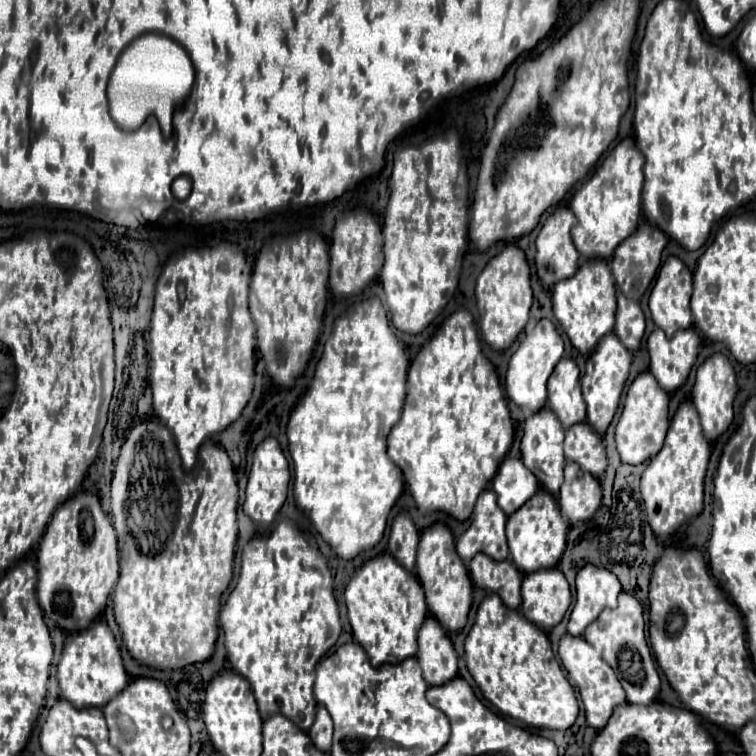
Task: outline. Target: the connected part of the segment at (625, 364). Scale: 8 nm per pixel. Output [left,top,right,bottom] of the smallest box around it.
[581,334,633,436]

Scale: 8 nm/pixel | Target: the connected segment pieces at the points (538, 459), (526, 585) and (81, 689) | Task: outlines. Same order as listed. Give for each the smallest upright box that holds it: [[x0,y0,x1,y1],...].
[[521,408,565,496],[521,568,571,632],[57,620,129,710]]

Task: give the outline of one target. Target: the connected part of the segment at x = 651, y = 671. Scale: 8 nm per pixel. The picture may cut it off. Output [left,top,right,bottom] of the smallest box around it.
[583,592,659,704]

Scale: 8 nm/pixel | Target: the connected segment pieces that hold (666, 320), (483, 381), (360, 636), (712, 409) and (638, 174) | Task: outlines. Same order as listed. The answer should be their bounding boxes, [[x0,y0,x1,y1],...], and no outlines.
[[649,256,693,338],[387,310,513,522],[345,554,427,668],[691,354,737,442],[569,138,643,260]]

